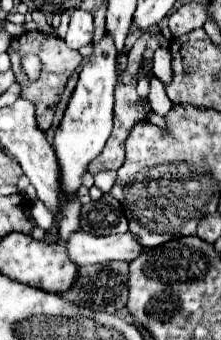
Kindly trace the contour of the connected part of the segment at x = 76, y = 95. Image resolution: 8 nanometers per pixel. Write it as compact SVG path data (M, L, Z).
M103 35L103 39L95 45L89 63L83 65L77 87L73 89L69 105L65 109L65 115L59 123L59 127L55 129L53 151L57 155L59 171L63 173L63 181L61 181L63 197L77 195L89 163L103 151L103 147L109 139L109 133L113 127L113 87L117 83L115 55L117 55L117 51L115 51L111 37Z

